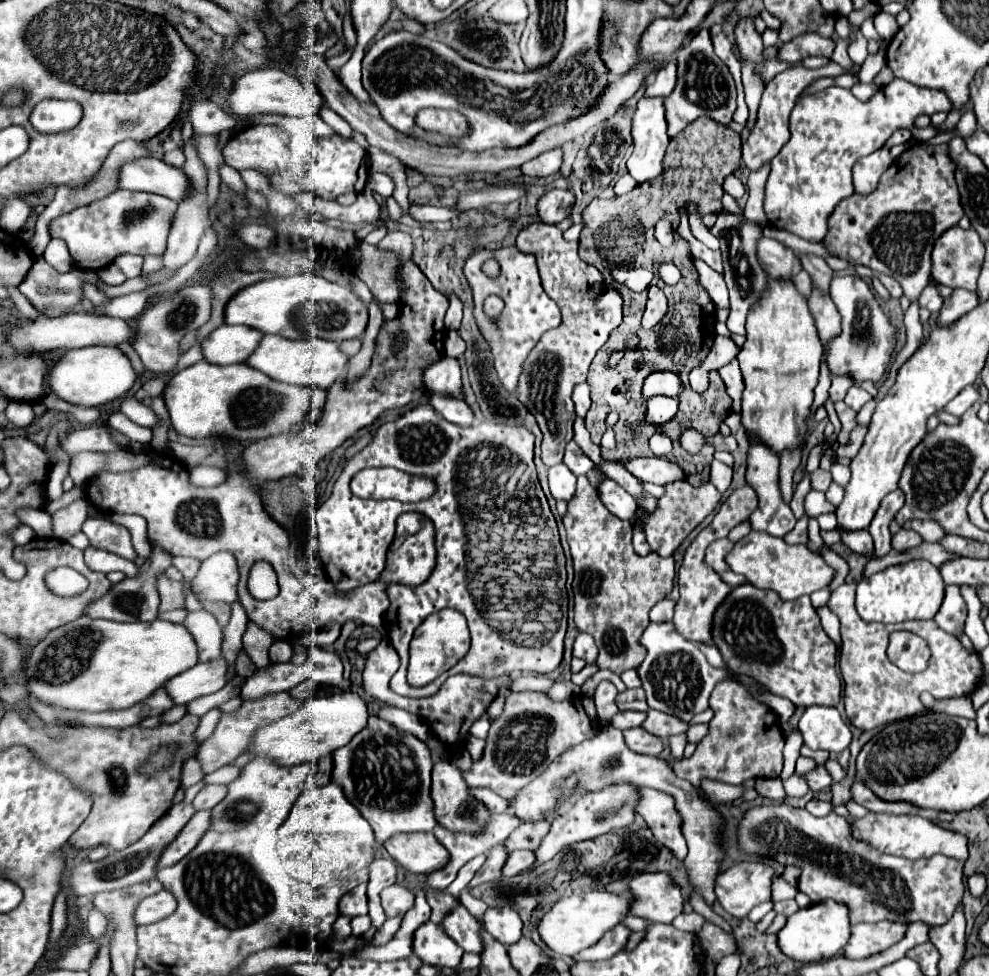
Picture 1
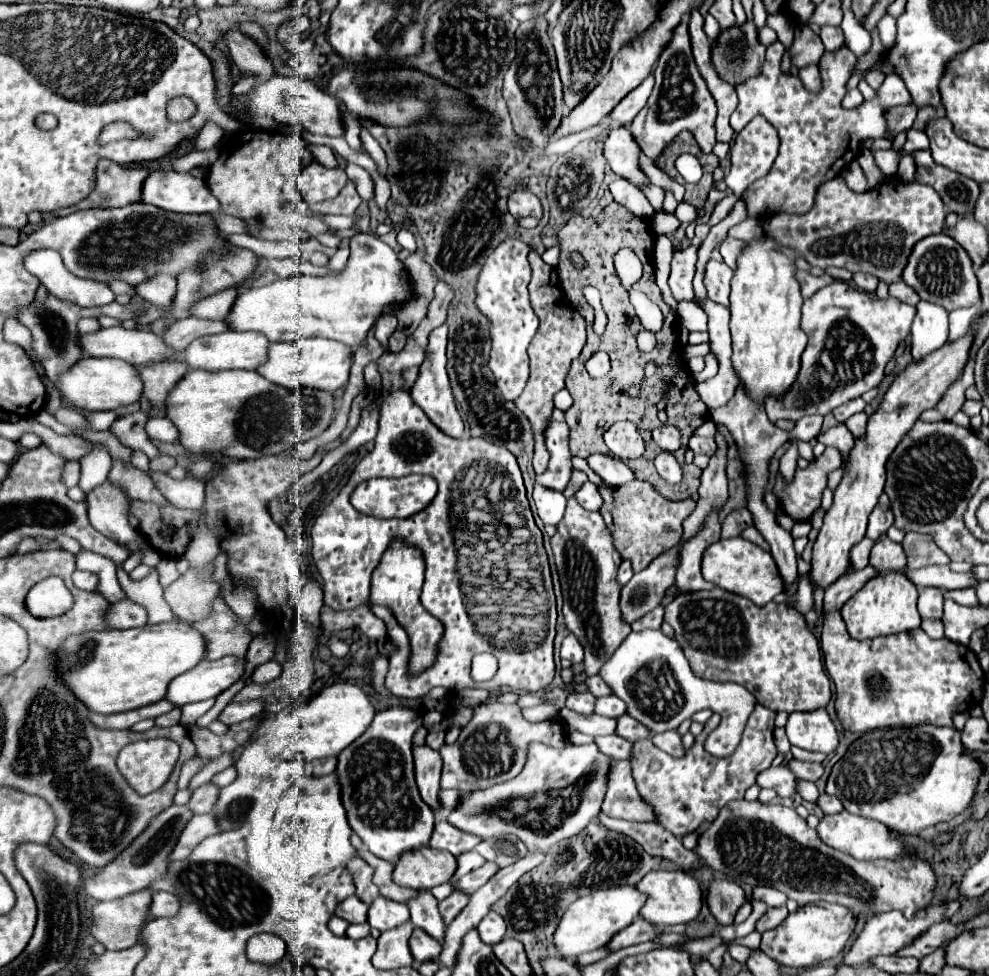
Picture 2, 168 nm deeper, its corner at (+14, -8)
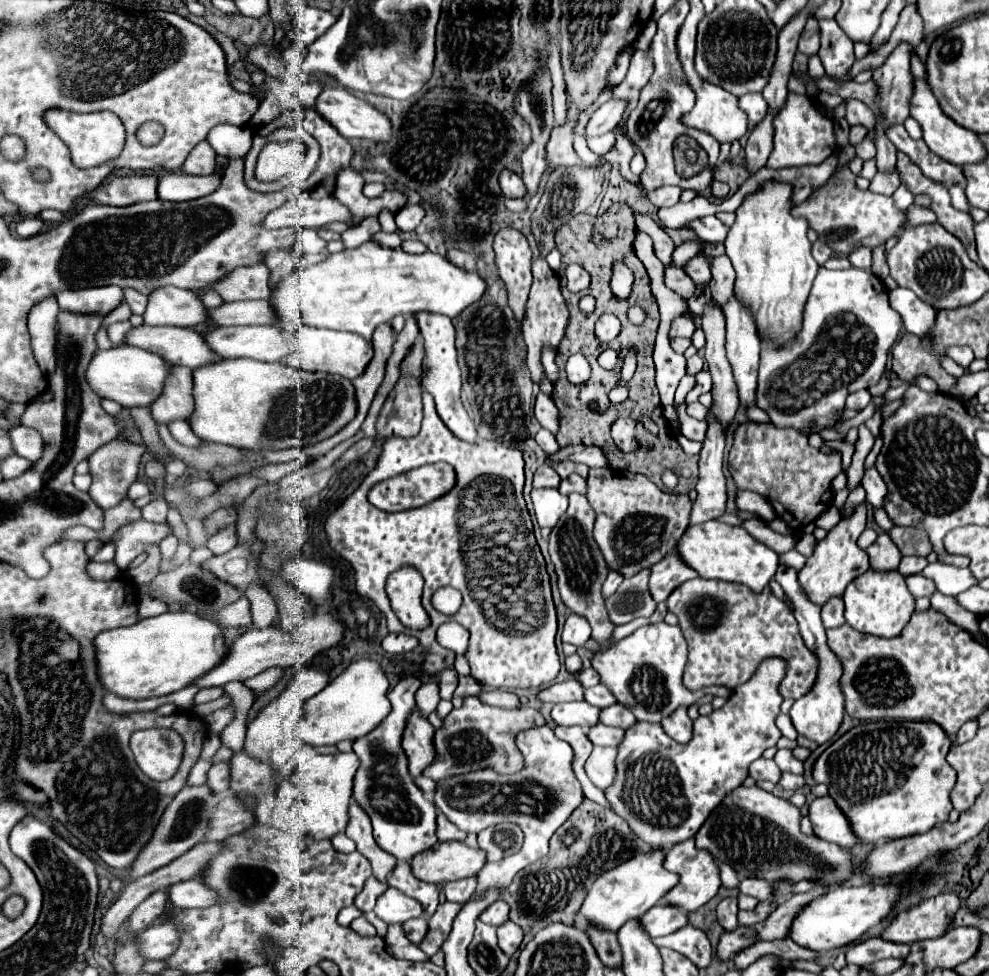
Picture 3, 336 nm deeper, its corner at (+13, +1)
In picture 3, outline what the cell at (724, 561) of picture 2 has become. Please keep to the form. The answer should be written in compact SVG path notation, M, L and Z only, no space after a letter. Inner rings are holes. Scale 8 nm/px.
M719 520L697 524L685 530L677 550L685 564L699 572L701 578L715 578L725 582L737 582L749 586L753 592L761 592L775 576L779 556L763 542L755 540L743 526L727 526Z

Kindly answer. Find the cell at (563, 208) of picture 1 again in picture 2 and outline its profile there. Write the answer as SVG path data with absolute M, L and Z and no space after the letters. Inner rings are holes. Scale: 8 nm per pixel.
M514 189L508 195L508 211L514 215L514 219L520 219L520 217L540 219L542 217L540 199L526 189Z

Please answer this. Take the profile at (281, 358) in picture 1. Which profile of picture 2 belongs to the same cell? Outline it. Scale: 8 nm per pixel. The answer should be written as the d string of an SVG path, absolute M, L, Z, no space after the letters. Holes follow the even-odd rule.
M302 339L292 343L270 343L268 361L256 371L264 375L268 381L296 389L296 387L312 387L334 393L348 383L350 367L352 367L352 347L332 341L332 339Z

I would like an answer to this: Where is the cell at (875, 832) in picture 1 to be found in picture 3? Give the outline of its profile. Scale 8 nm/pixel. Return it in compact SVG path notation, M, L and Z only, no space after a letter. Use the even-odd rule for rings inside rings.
M831 796L815 798L809 806L809 818L813 824L813 832L823 840L839 844L847 850L859 844L859 838L855 836L849 818L841 812Z

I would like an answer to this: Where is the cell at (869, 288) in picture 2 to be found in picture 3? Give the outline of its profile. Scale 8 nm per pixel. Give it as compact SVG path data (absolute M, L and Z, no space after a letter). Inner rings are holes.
M857 248L857 252L853 252L849 256L851 266L861 268L861 270L871 270L873 266L873 256L871 256L871 248Z

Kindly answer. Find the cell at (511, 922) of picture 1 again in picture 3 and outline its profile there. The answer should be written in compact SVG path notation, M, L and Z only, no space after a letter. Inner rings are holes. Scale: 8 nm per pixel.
M499 898L497 902L493 902L493 904L483 912L483 916L481 916L479 920L485 922L485 924L491 924L491 926L501 926L501 924L505 924L505 922L509 920L507 914L509 914L509 906Z

